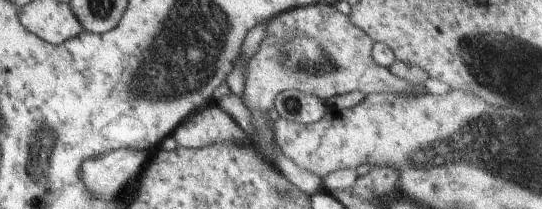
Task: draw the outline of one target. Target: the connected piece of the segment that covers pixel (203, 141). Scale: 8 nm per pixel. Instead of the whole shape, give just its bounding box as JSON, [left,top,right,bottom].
[170,105,253,148]

